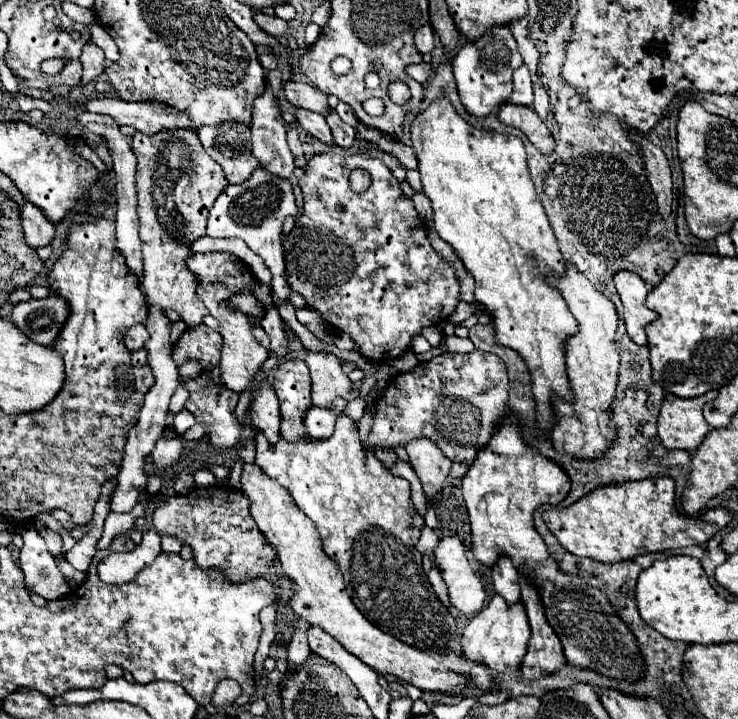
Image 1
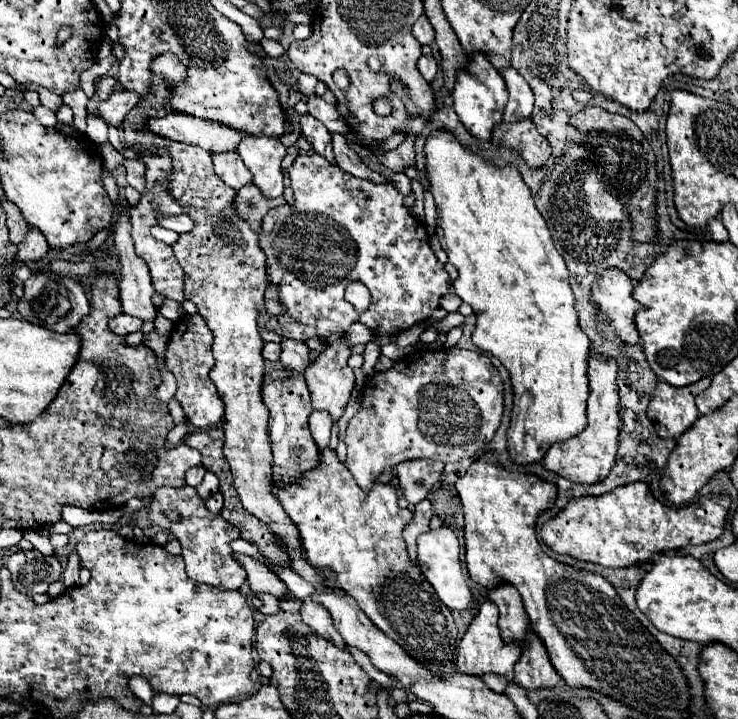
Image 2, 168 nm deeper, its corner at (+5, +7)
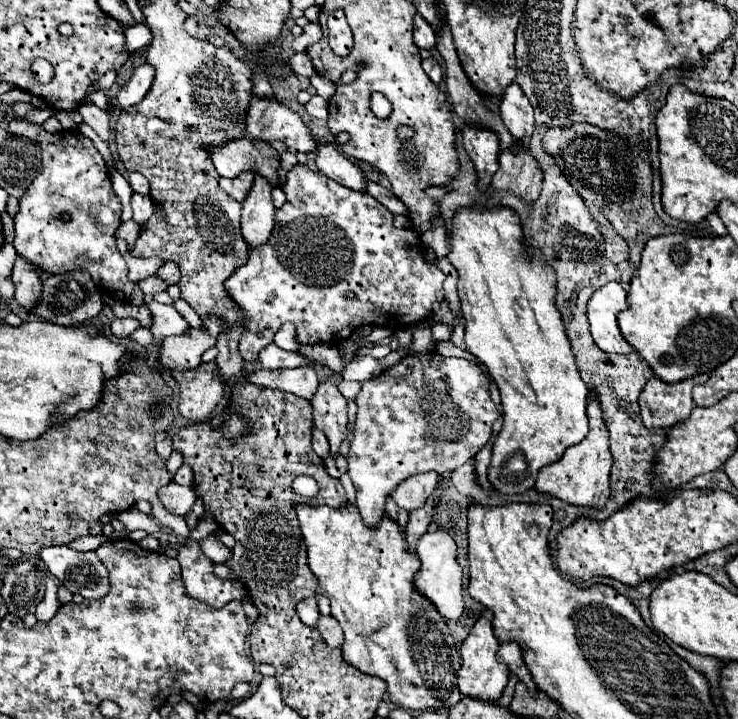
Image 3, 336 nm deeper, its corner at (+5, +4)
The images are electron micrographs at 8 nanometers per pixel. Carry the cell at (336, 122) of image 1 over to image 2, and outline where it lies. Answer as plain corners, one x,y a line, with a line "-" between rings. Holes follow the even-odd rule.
333,136
333,148
335,148
335,158
337,158
337,164
347,170
349,174
357,176
357,178
365,178
365,180
371,180
371,182
385,182
385,176
369,170
361,158
347,146
347,140
345,136

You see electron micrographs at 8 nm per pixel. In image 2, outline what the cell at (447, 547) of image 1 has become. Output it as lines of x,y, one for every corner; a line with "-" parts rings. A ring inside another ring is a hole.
439,528
439,530
429,530
417,538
417,566
425,574
427,582
435,588
437,596
449,610
465,610
471,602
471,590
463,578
463,568
459,560
459,540
453,530
449,528

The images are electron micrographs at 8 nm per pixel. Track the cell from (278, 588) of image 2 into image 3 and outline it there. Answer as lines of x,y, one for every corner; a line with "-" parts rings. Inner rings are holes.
205,537
201,541
201,551
205,555
209,555
209,559
213,559
215,563
227,563
231,559
231,549
227,549
221,541
217,541
215,537

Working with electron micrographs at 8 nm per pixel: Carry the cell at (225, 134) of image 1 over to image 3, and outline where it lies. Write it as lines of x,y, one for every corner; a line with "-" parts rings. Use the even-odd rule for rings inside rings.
245,171
241,173
237,179
219,179
219,185
229,193
233,195
237,201
243,201
253,185
253,173
251,171

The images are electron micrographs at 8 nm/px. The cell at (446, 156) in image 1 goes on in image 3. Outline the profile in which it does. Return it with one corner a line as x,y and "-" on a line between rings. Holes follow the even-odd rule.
505,205
459,207
447,243
447,259
459,273
465,345
489,369
503,403
503,427
493,445
489,481
501,493
521,493
535,485
543,465
559,461
567,447
589,433
585,415
589,389
579,375
555,303
557,275
541,251
529,249
517,211
-
513,459
523,459
523,473
511,467

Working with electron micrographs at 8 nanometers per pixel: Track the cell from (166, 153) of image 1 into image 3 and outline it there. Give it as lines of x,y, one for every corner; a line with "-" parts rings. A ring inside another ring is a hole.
163,261
163,265
157,269
155,277
163,279
167,285
177,285
181,279
181,271
179,265
175,261

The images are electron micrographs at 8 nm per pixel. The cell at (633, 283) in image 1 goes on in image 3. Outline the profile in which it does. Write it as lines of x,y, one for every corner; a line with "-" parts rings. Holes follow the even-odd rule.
611,281
593,293
593,297
587,303
587,315
591,335
599,349
623,355
633,351
633,347
629,347
627,339
623,337
617,325
617,315
627,307
627,293
617,281

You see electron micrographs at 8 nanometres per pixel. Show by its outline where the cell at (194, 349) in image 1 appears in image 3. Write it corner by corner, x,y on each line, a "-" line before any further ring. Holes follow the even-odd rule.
213,361
187,371
173,371
171,377
179,387
179,413
193,423
207,421
225,395
225,385

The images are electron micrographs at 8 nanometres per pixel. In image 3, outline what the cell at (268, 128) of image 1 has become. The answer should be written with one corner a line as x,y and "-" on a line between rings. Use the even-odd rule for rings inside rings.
255,175
255,183
243,201
243,235
249,247
257,247
265,243
271,235
271,229
275,225
275,205
271,197
273,185
261,177

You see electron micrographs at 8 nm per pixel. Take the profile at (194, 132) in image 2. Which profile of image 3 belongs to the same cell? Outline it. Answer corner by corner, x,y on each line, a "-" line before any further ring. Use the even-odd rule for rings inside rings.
233,139
221,145
209,145
207,153
221,177
237,177
243,171
257,171
271,183
277,183
277,167
279,167
279,153
265,141
259,139

